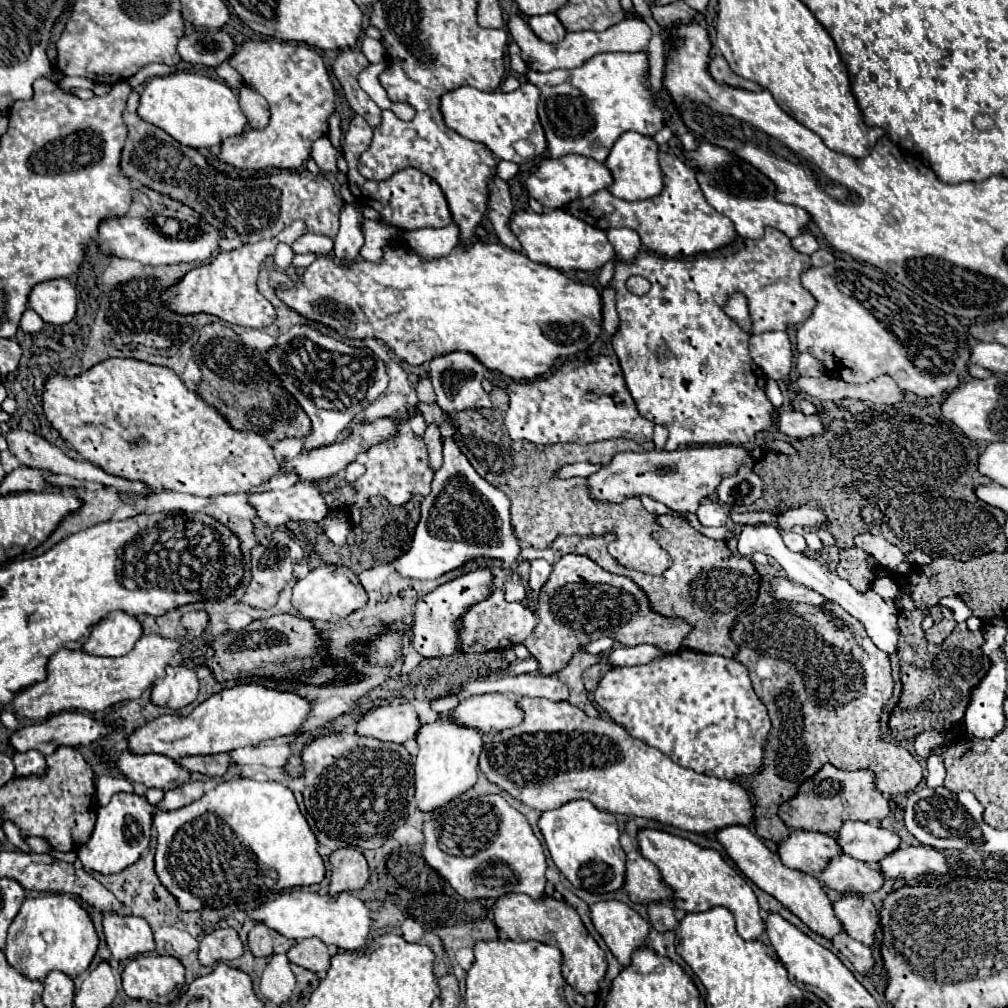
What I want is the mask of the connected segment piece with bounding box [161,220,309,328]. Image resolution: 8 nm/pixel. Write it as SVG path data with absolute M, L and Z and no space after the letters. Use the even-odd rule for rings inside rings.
M295 220L291 226L287 226L279 236L275 236L271 240L261 240L255 244L245 244L239 250L221 252L211 264L203 264L203 266L191 270L189 274L185 274L185 278L179 284L167 288L161 294L161 300L165 302L167 308L171 308L179 314L207 312L207 314L219 316L221 320L225 320L229 324L249 326L249 328L267 328L275 320L275 310L257 290L259 266L267 256L273 256L275 246L279 242L293 244L299 236L303 236L307 232L309 232L307 224L303 224L303 220Z

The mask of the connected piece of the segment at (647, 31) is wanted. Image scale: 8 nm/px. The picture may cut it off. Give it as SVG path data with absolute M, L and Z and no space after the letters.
M511 16L509 30L511 30L513 40L521 48L521 58L525 60L525 64L531 70L537 70L537 72L551 72L557 68L577 68L585 60L589 60L601 52L647 52L647 44L651 40L651 28L643 20L637 20L635 16L627 16L625 20L621 20L619 24L607 28L603 32L591 32L591 30L567 32L563 42L559 42L559 44L547 44L547 42L539 40L521 16Z

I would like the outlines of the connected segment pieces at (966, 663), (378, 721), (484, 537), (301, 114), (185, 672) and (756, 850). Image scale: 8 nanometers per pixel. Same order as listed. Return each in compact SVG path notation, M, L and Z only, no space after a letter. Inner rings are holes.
M919 610L899 612L899 648L897 658L901 662L901 698L891 710L887 726L895 740L909 740L919 736L923 730L945 728L963 720L965 708L969 704L969 694L973 686L983 678L989 668L989 658L983 656L981 632L969 632L965 624L955 626L955 630L937 646L929 644L923 636L923 614Z
M399 704L399 706L385 706L363 714L357 722L355 732L359 736L371 736L383 742L403 744L405 740L413 738L419 732L419 718L413 706Z
M443 426L443 466L435 472L431 494L421 502L423 514L415 528L411 548L389 562L399 576L429 580L463 566L469 558L489 556L503 562L505 568L513 566L519 558L519 540L511 528L509 498L481 478L469 460L459 452L451 440L451 426Z
M249 40L237 50L229 64L243 76L249 88L259 92L269 102L271 120L263 130L247 130L239 136L223 140L217 152L217 160L237 170L253 172L263 172L267 168L301 168L311 154L311 144L327 136L327 118L335 110L335 92L323 58L303 44Z
M169 666L165 678L155 682L155 690L151 694L153 704L169 706L179 710L191 704L199 694L197 674L185 666Z
M725 826L721 830L715 832L717 842L723 846L723 850L727 852L727 856L737 864L737 868L749 878L753 880L761 890L765 890L767 894L771 894L773 898L777 898L785 908L789 908L797 918L801 918L813 932L825 936L825 938L833 938L835 934L839 934L843 930L841 922L837 920L835 912L833 912L833 902L827 898L823 886L817 882L817 878L813 878L811 874L803 874L797 870L787 868L779 856L769 850L755 834L751 828L747 826Z

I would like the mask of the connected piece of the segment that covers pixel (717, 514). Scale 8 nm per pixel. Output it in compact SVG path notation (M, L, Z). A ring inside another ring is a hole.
M715 500L701 502L701 506L695 514L697 514L697 520L701 526L725 526L729 520L727 510Z

